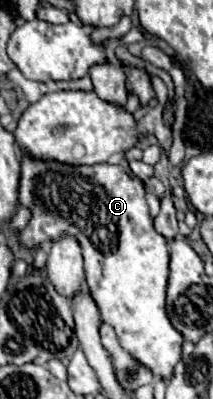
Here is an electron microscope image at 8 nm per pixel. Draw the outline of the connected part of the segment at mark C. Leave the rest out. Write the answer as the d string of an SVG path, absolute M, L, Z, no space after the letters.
M29 156L21 160L19 202L31 208L33 216L19 240L29 246L41 246L47 240L57 240L65 234L77 236L83 248L87 286L101 310L101 320L115 328L121 346L155 376L163 380L173 378L173 370L181 360L183 336L169 324L165 312L165 288L169 278L169 250L167 240L153 228L153 218L145 202L145 188L141 180L131 180L123 166L95 164L95 166L67 166L59 162L37 162Z

